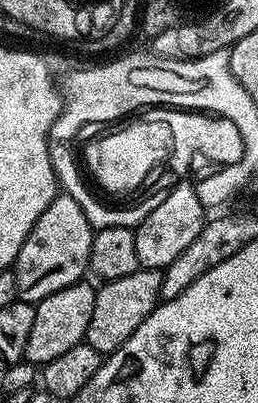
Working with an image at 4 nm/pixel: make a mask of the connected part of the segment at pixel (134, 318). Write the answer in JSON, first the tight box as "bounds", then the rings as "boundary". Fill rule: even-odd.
{"bounds":[85,267,162,357],"boundary":[[[144,267],[129,273],[129,277],[106,280],[95,292],[93,317],[89,317],[85,340],[87,344],[104,357],[125,345],[125,341],[129,341],[129,337],[137,333],[137,325],[141,325],[141,321],[145,321],[145,317],[149,317],[149,313],[153,313],[153,309],[159,306],[161,300],[158,293],[162,280],[162,270],[154,267]]]}

